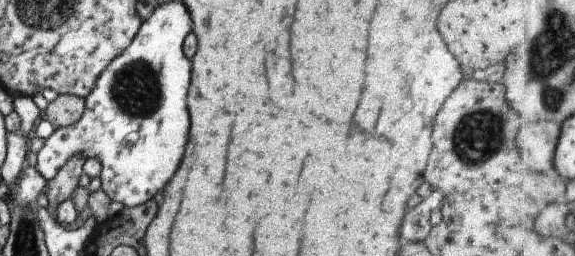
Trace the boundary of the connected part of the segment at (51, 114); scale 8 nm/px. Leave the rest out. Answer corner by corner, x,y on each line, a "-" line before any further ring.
58,94
43,111
44,123
54,129
68,127
80,119
84,110
85,101
83,98
70,94

